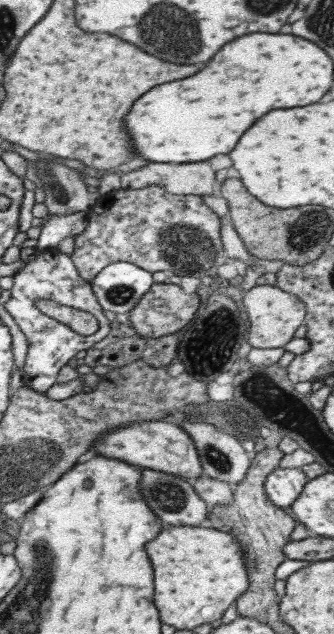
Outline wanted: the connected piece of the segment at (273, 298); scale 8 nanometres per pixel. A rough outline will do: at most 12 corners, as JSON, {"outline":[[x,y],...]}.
{"outline":[[275,285],[243,293],[247,346],[283,348],[304,304]]}

